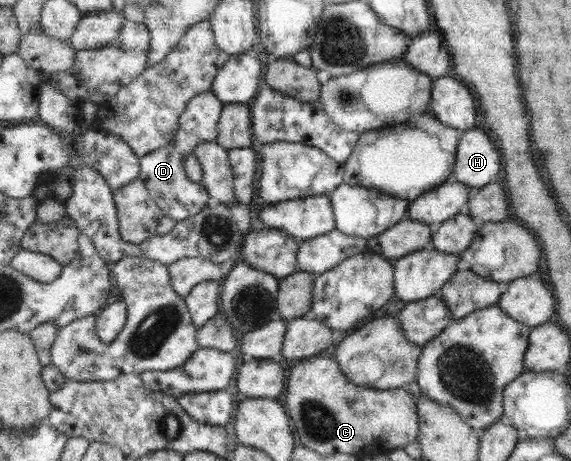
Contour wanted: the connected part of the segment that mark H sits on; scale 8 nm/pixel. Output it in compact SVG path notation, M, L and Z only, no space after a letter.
M466 131L459 137L451 179L470 189L496 182L502 171L500 152L482 131Z

